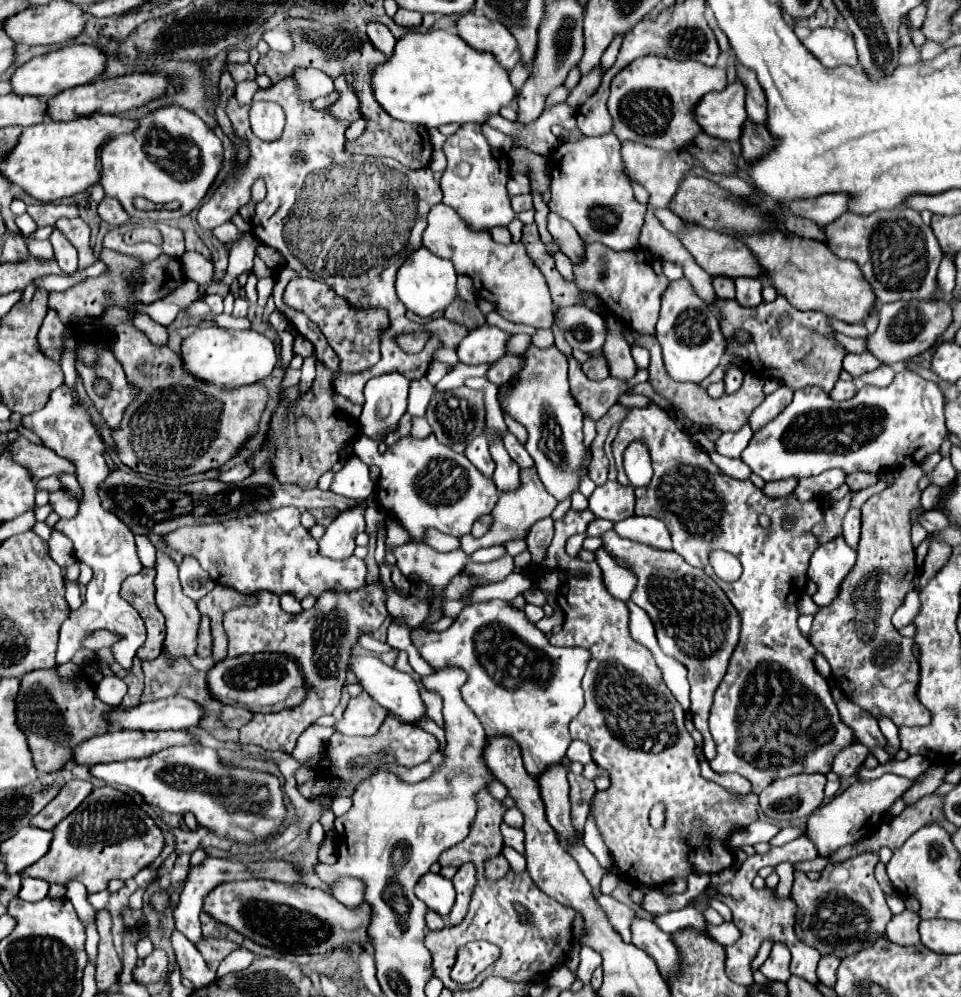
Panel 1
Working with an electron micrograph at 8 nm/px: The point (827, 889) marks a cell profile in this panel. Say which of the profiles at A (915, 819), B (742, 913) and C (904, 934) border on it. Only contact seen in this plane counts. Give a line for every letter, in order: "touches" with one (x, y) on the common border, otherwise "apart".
A: touches (855, 855)
B: touches (795, 931)
C: touches (886, 925)

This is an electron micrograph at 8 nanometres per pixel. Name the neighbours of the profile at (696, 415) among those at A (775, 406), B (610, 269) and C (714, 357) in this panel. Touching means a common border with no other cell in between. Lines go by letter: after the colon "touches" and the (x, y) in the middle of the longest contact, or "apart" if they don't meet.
A: touches (755, 409)
B: touches (639, 331)
C: touches (665, 367)

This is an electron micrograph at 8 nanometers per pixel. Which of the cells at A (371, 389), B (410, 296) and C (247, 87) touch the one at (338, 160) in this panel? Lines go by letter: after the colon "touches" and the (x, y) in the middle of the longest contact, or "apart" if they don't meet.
A: touches (382, 374)
B: touches (396, 276)
C: touches (240, 103)

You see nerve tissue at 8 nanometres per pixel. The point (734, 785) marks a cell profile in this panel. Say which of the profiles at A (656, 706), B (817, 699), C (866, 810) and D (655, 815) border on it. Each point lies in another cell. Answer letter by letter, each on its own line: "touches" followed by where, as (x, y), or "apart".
A: touches (719, 784)
B: touches (732, 773)
C: apart
D: apart

